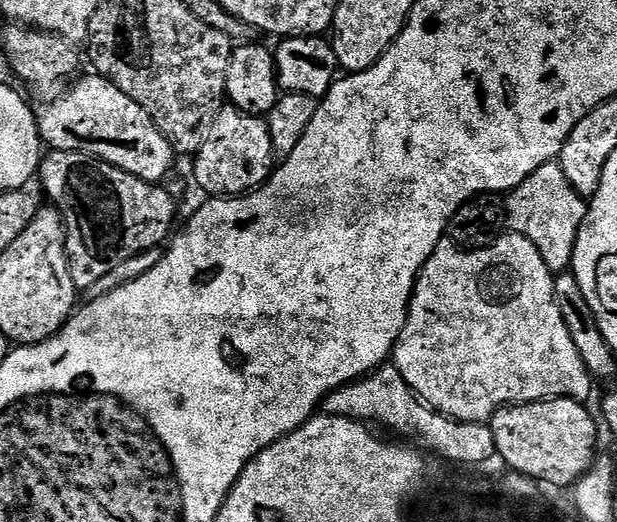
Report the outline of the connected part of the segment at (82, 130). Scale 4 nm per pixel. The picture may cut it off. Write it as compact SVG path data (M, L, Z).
M81 75L65 96L39 109L41 141L49 149L84 152L126 170L126 174L134 174L143 180L164 182L172 163L178 159L172 143L160 133L150 114L146 114L146 110L142 110L134 98L122 94L122 90L118 90L118 86L104 76L91 75Z

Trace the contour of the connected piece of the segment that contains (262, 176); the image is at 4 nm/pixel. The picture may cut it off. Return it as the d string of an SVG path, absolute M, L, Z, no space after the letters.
M231 106L225 107L210 128L210 138L206 138L200 151L195 153L196 184L202 191L208 192L204 194L212 198L239 198L268 181L274 171L272 155L274 149L267 119L254 116L251 112L241 112Z

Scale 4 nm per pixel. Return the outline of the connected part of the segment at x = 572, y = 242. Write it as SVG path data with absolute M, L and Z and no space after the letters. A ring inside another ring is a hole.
M559 162L546 164L534 170L524 182L506 196L508 228L515 235L525 236L542 254L548 269L553 274L569 271L575 254L580 228L588 213L585 197L579 196L570 186L566 174L562 174Z

